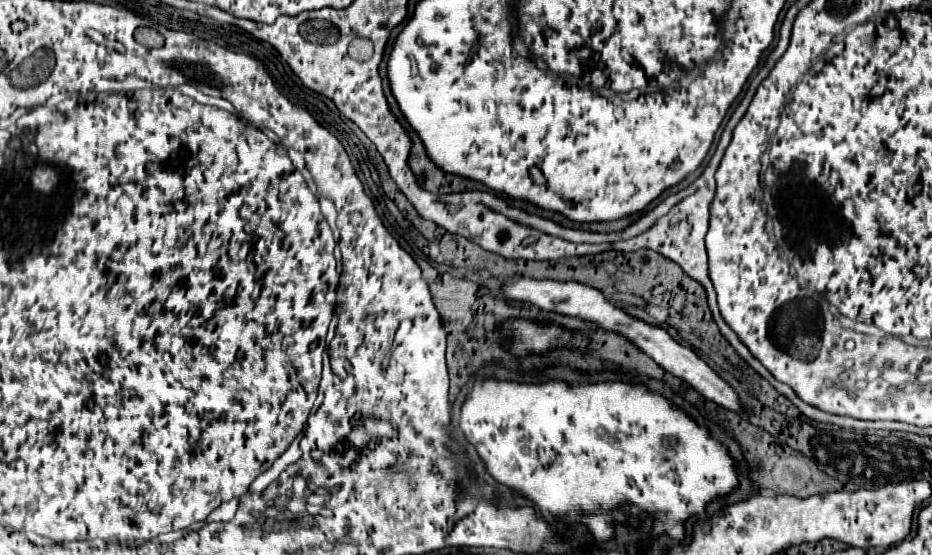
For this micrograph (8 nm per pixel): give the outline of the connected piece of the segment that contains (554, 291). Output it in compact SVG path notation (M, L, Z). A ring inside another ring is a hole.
M516 278L508 284L504 284L504 294L512 300L522 300L522 302L530 302L542 310L548 310L548 312L558 312L558 314L564 314L564 316L576 316L580 320L588 320L588 322L594 322L598 324L600 328L604 330L610 330L610 332L616 332L624 338L628 338L630 342L634 342L644 354L648 354L652 360L656 360L666 372L678 376L678 378L684 378L688 384L692 384L704 398L728 408L728 410L734 410L734 412L742 412L742 404L736 396L736 392L702 360L698 358L692 348L686 348L682 344L678 344L664 328L660 326L654 326L654 324L648 324L636 316L630 316L626 314L624 310L612 306L604 294L592 286L586 286L586 284L578 284L578 282L554 282L554 280L532 280L532 278Z

